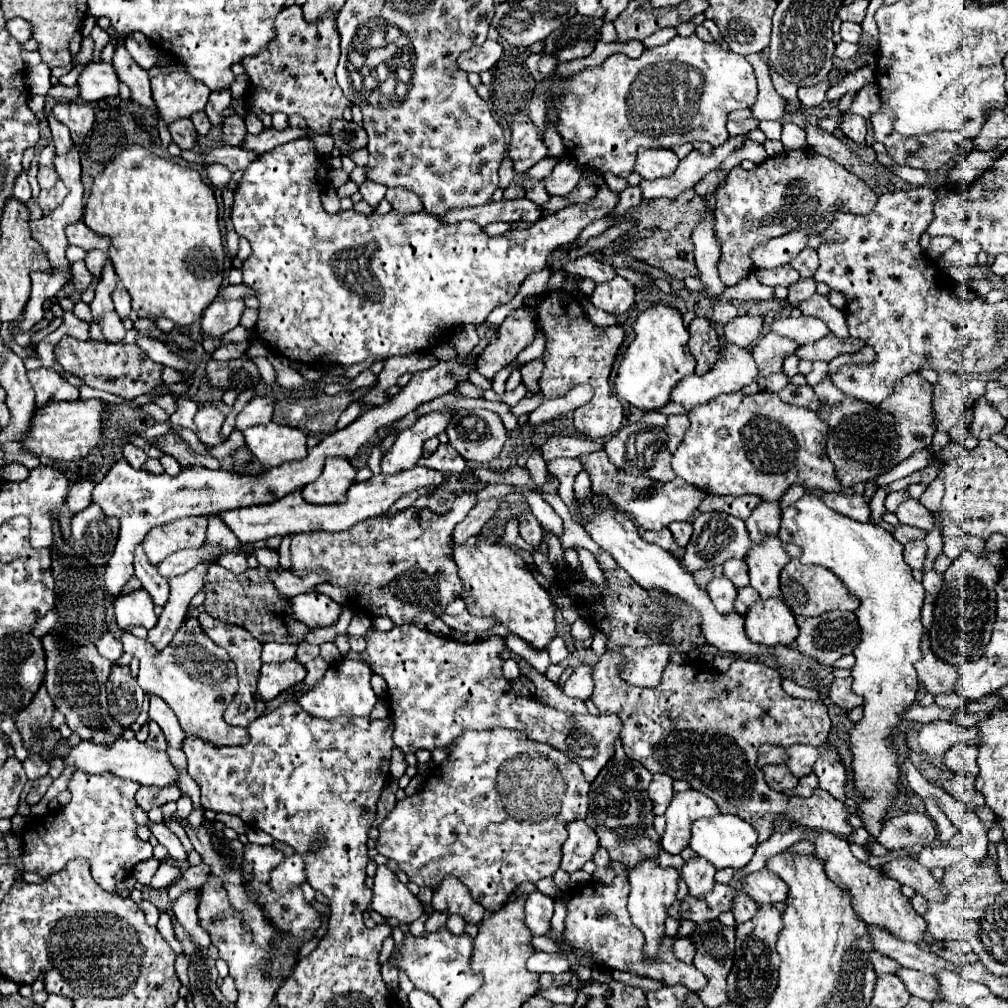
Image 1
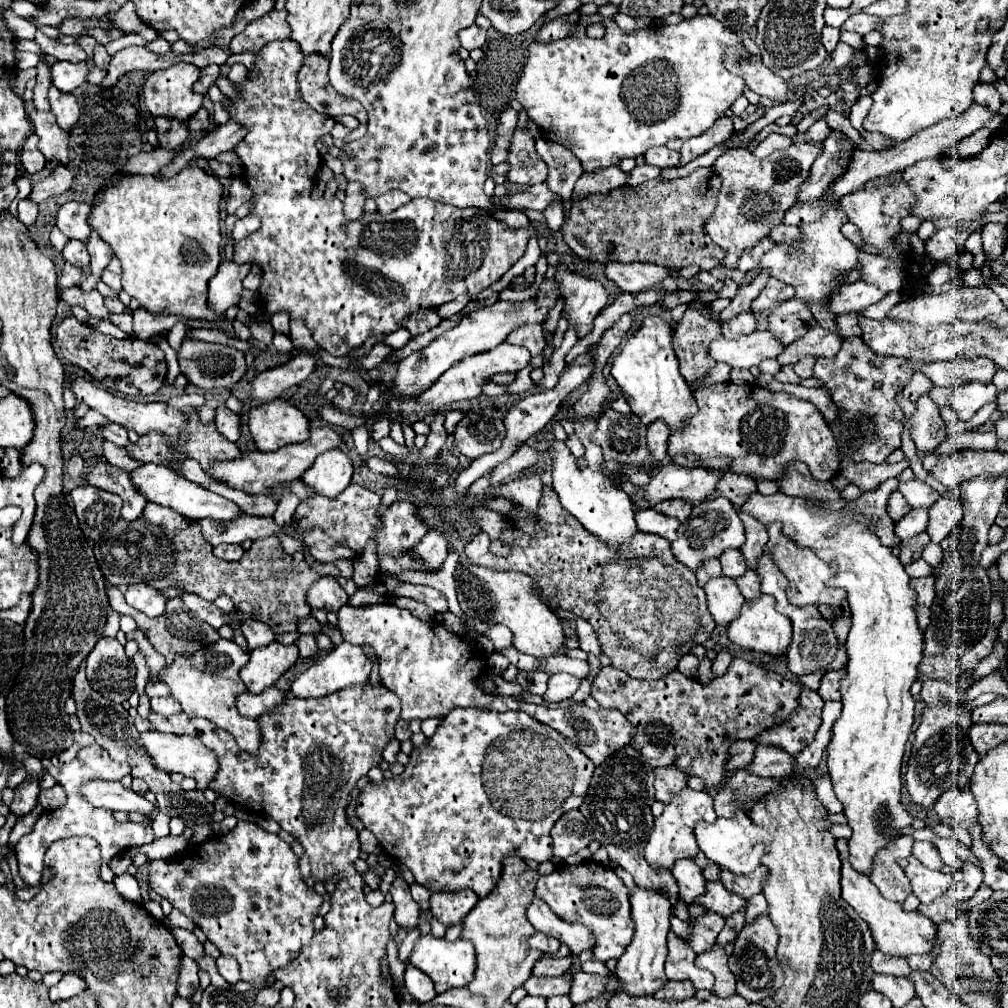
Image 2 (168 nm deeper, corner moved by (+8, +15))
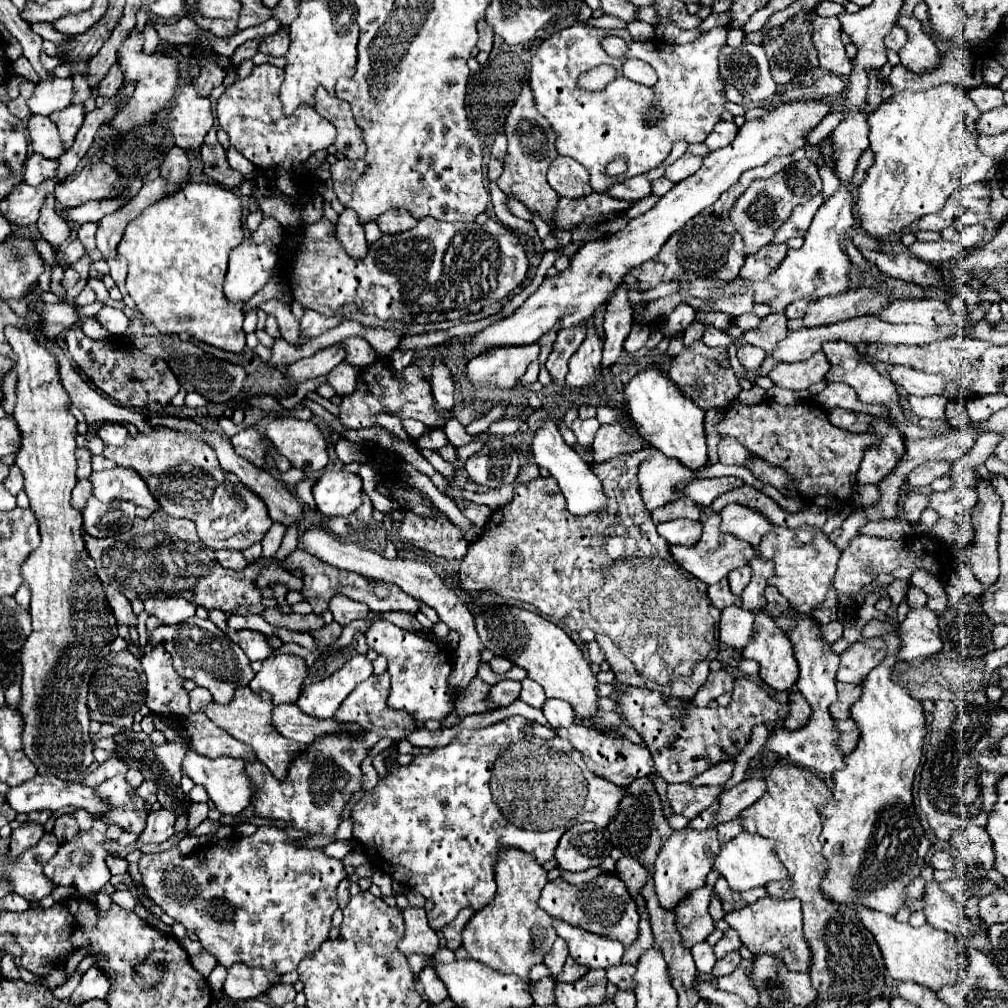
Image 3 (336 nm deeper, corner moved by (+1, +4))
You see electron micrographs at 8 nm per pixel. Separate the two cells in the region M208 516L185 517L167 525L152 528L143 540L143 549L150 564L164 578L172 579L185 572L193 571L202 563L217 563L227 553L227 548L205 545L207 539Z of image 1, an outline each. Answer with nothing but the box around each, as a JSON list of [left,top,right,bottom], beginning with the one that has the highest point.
[[143,516,208,565],[155,545,227,579]]

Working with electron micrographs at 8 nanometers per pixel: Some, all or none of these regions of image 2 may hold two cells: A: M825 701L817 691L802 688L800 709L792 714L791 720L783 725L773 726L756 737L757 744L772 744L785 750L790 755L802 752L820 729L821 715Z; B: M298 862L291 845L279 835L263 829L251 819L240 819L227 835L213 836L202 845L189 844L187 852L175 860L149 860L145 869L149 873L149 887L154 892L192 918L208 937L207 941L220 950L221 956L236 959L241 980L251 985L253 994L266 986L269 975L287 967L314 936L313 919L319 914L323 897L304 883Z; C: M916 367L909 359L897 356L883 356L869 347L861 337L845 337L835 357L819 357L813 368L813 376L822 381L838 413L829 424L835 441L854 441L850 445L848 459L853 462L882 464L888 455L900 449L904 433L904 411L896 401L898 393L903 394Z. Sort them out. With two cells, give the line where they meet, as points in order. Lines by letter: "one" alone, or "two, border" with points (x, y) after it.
A: one
B: one
C: one

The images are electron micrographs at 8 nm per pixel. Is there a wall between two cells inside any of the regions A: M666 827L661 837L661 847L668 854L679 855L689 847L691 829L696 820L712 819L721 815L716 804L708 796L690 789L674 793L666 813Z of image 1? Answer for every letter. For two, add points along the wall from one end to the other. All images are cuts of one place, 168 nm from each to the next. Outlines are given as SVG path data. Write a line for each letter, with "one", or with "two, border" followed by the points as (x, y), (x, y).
A: one

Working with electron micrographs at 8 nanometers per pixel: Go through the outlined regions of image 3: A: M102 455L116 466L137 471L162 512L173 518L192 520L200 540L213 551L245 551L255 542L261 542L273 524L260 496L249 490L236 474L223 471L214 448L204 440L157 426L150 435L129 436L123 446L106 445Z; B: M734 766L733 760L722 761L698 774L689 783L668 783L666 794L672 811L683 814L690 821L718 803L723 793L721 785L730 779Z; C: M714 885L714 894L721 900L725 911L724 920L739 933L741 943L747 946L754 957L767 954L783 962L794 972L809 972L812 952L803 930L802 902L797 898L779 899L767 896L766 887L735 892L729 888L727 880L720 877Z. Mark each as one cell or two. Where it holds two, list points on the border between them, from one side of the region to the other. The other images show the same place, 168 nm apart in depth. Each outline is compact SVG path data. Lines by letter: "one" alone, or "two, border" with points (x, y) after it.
A: one
B: two, border (688, 784), (694, 786), (720, 785)
C: two, border (766, 896), (764, 895), (745, 907), (740, 907), (726, 913)

